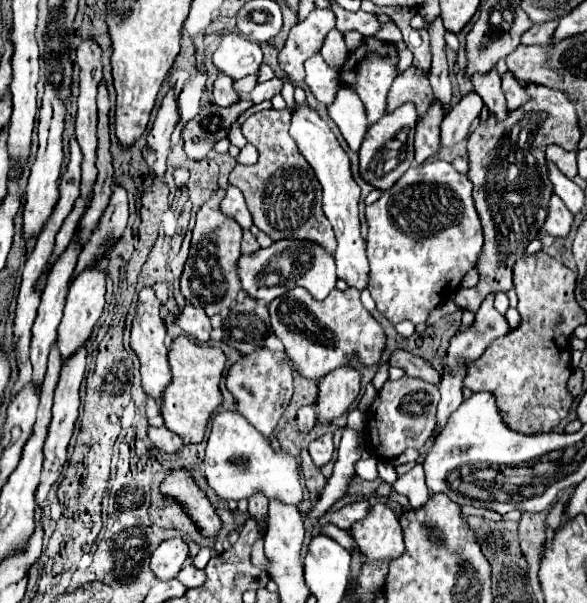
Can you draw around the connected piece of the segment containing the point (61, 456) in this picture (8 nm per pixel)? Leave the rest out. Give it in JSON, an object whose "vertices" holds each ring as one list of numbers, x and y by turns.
{"vertices":[[86,346,80,348,80,352,76,352,76,356,68,358,68,362,62,364,62,374,60,374,60,382,56,386,56,396,54,396,54,406,52,406,52,422,48,428,48,438,44,444,44,470,42,470,42,480,40,486,36,490,36,504,38,506,46,506,48,500,48,492,52,488,52,484,58,480,58,476,62,474,62,466,66,462,66,450,68,450,68,442,72,438,74,432,74,422,78,418,78,406,80,406,80,384,82,384,82,376,84,376,84,366,86,366]]}

